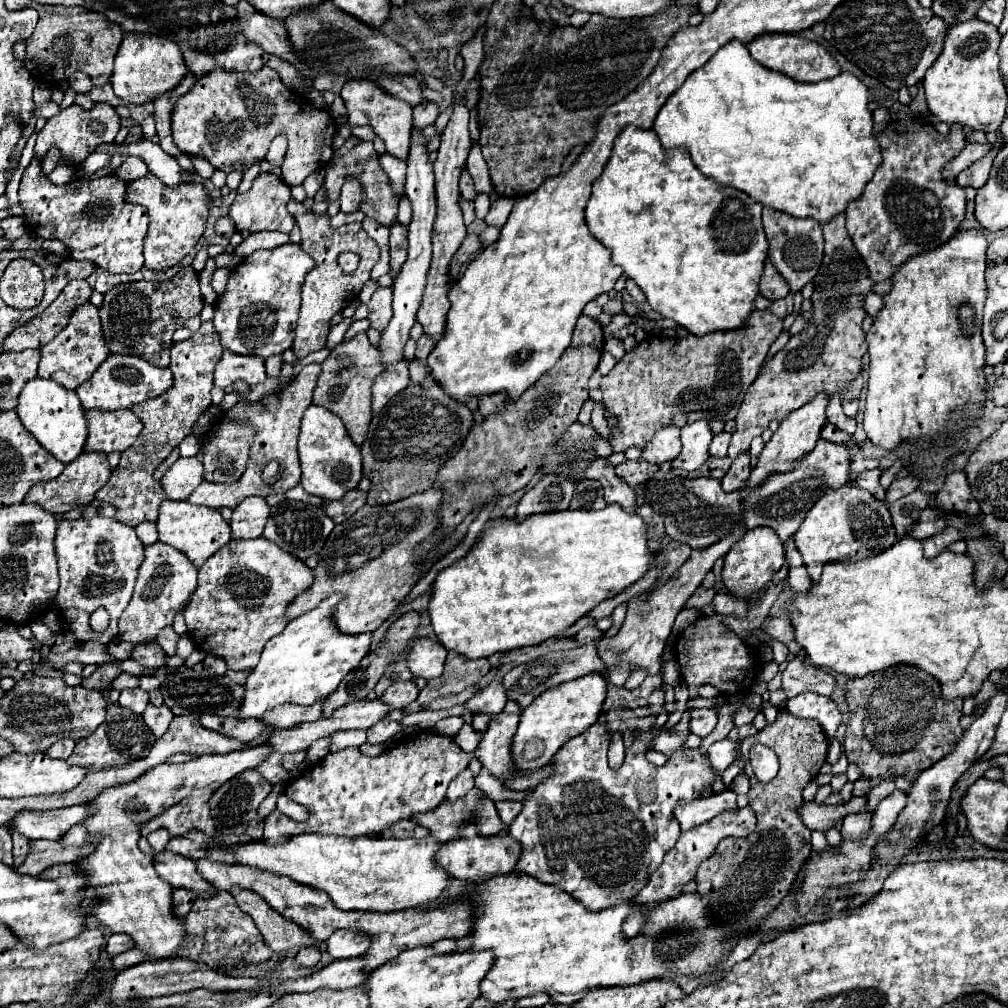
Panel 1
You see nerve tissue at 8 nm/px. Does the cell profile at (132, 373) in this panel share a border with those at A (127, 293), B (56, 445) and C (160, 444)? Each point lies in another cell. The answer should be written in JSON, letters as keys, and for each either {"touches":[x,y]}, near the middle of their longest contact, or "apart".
{"A":{"touches":[140,358]},"B":{"touches":[79,399]},"C":{"touches":[158,395]}}

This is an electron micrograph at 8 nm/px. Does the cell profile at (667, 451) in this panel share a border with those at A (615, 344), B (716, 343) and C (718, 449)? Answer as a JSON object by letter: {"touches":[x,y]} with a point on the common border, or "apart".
{"A":"apart","B":{"touches":[658,429]},"C":"apart"}

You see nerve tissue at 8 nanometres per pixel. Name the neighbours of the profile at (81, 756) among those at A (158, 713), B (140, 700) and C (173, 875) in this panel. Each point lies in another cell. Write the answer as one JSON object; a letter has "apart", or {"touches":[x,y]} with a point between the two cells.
{"A":{"touches":[147,726]},"B":{"touches":[130,708]},"C":"apart"}

